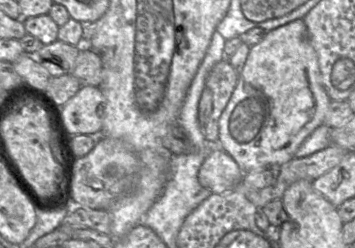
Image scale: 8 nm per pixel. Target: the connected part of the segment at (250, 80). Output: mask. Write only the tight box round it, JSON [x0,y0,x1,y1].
[214,18,330,174]

